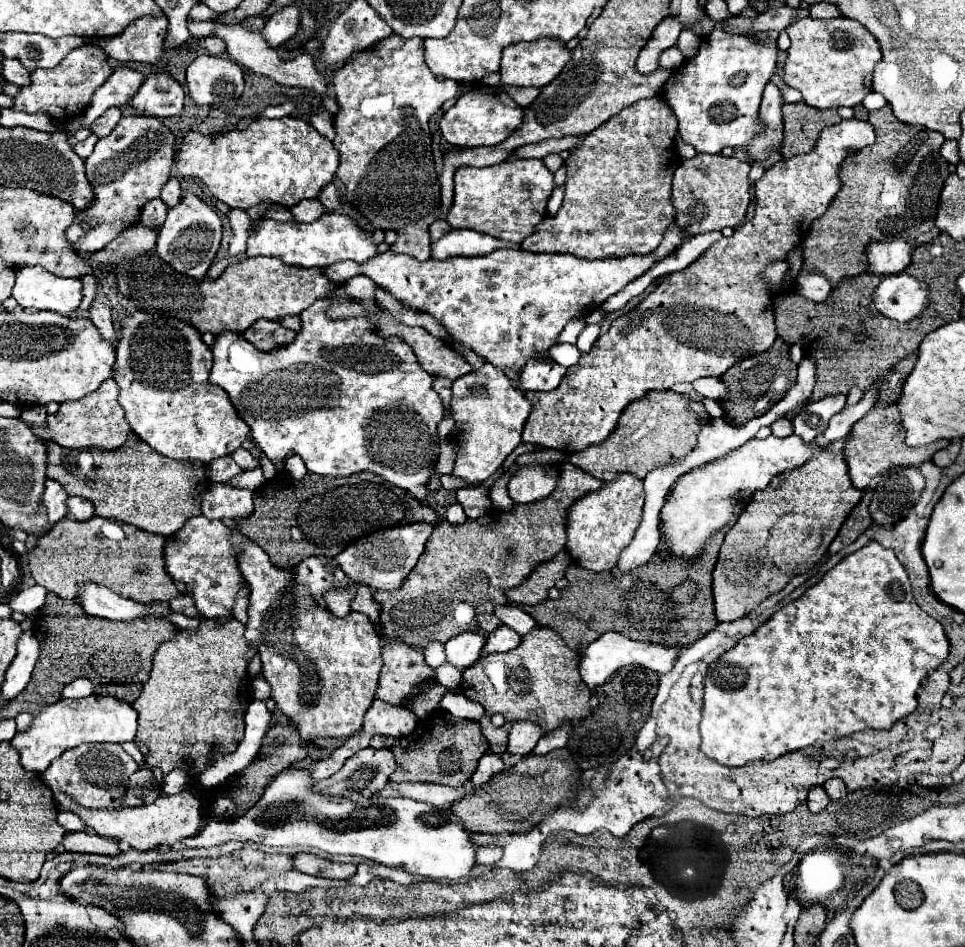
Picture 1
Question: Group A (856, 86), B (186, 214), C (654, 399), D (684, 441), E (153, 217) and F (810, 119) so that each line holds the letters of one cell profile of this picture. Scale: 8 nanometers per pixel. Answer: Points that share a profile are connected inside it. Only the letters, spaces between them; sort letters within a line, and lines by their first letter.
A
B
C D
E
F

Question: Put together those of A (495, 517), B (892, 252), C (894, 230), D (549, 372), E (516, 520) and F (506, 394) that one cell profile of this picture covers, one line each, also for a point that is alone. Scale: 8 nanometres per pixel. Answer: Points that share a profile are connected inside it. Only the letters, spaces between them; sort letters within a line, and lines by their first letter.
A E
B
C
D
F

